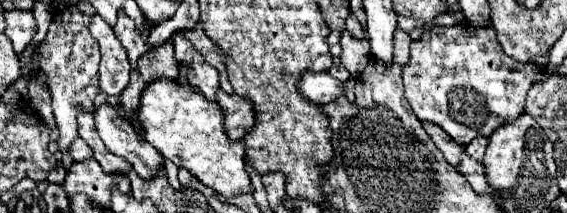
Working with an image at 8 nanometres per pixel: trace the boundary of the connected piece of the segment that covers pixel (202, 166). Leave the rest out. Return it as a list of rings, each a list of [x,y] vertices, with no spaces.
[[[157,79],[149,83],[139,101],[137,125],[145,139],[159,149],[165,159],[171,159],[177,167],[193,173],[203,185],[215,189],[223,197],[237,193],[251,193],[253,185],[245,171],[245,145],[243,141],[233,143],[225,137],[221,123],[221,109],[217,103],[209,103],[195,87],[179,85],[177,81]]]

